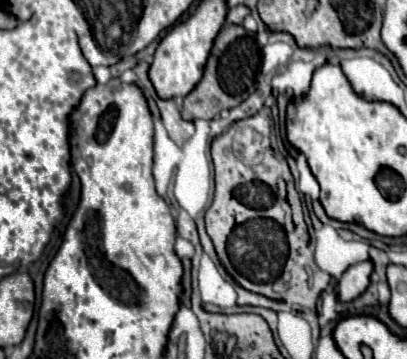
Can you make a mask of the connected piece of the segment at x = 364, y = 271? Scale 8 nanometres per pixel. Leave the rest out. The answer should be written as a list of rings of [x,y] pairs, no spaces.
[[[360,262],[350,266],[342,278],[338,280],[338,300],[340,302],[352,302],[360,294],[366,292],[368,282],[370,282],[370,272],[372,272],[372,262]]]

